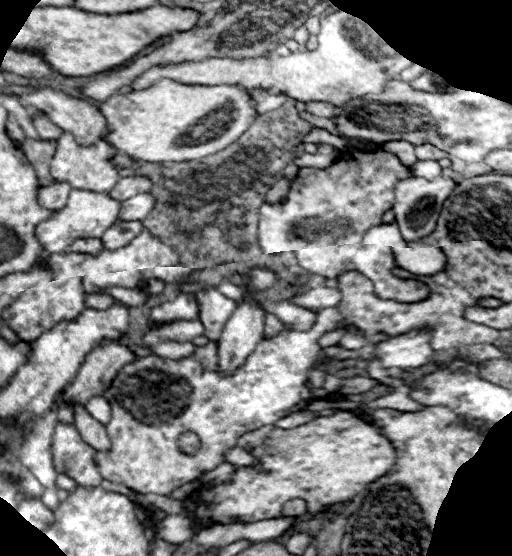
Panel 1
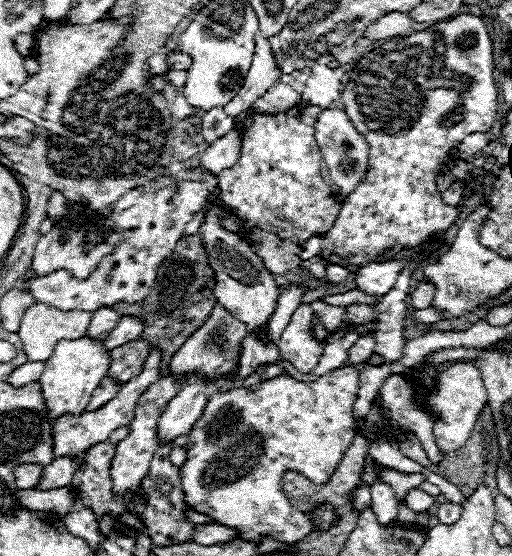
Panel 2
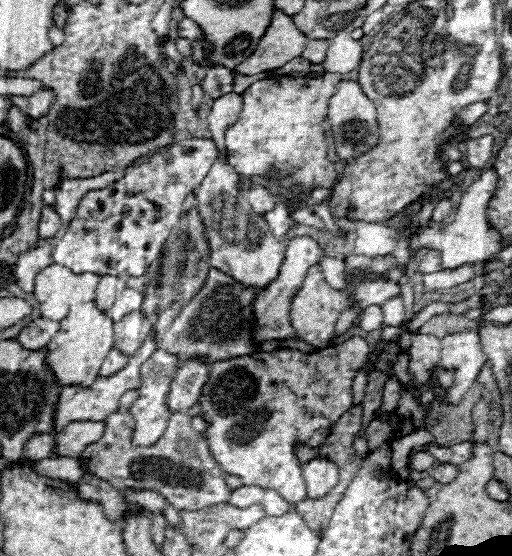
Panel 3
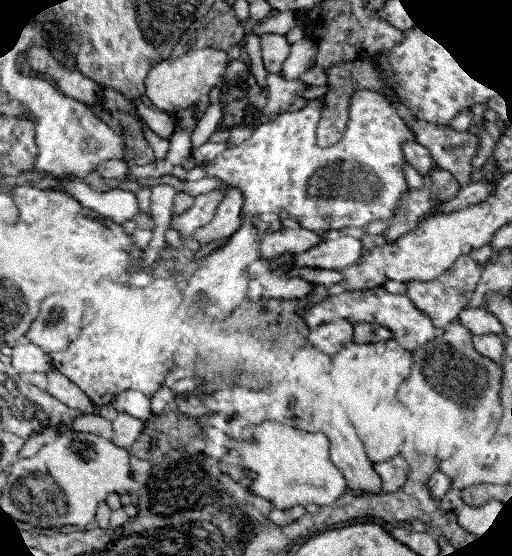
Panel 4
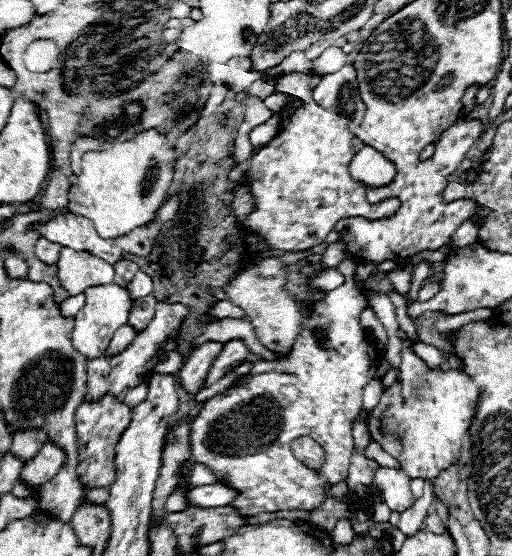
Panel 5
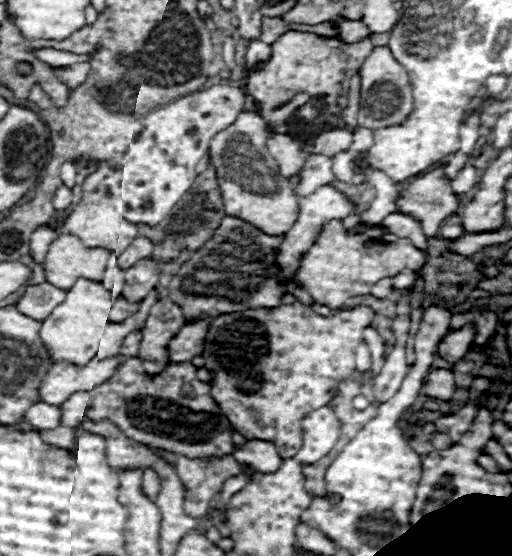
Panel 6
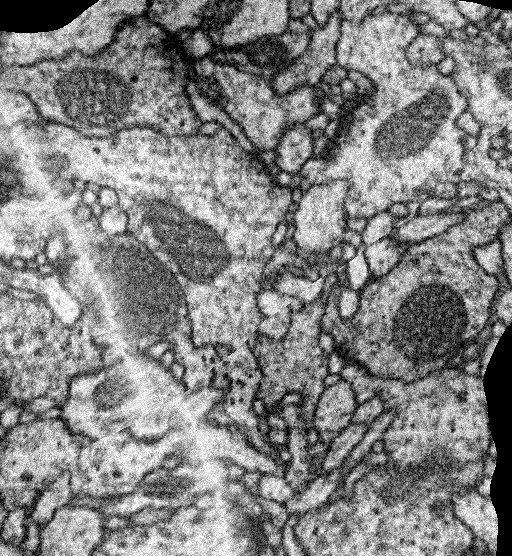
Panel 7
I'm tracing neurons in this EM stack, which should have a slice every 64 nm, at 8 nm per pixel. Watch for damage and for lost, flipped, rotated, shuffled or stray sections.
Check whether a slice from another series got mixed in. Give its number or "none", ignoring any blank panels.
7

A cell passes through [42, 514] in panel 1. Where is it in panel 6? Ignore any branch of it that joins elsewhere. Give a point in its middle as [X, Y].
[195, 554]

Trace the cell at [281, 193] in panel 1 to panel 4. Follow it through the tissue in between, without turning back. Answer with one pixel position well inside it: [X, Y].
[184, 355]

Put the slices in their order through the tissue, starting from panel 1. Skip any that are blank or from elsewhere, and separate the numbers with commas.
1, 5, 4, 2, 3, 6

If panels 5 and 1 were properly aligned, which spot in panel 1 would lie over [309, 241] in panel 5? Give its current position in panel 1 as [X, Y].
[318, 273]

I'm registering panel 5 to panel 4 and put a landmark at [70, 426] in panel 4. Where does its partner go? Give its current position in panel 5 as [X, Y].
[267, 43]

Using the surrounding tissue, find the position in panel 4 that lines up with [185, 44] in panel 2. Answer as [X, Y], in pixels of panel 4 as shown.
[83, 512]

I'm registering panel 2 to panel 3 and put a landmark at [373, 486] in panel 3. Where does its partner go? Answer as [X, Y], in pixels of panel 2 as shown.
[380, 525]

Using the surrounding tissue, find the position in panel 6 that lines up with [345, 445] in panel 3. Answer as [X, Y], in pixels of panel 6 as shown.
[346, 405]

